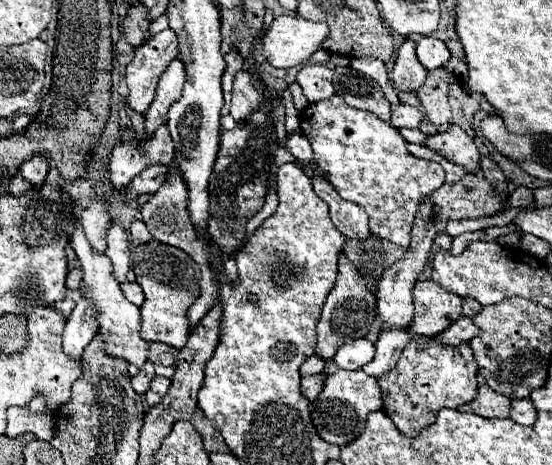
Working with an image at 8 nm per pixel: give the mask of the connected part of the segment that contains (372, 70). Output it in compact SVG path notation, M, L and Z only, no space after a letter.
M353 57L353 59L351 59L351 67L357 69L357 71L361 71L361 73L365 73L365 75L371 77L371 79L375 79L375 81L381 85L385 97L387 97L393 105L399 105L397 91L395 91L395 87L391 85L391 81L389 81L389 77L387 77L387 69L385 69L385 63L383 63L383 61L375 59L375 57Z

